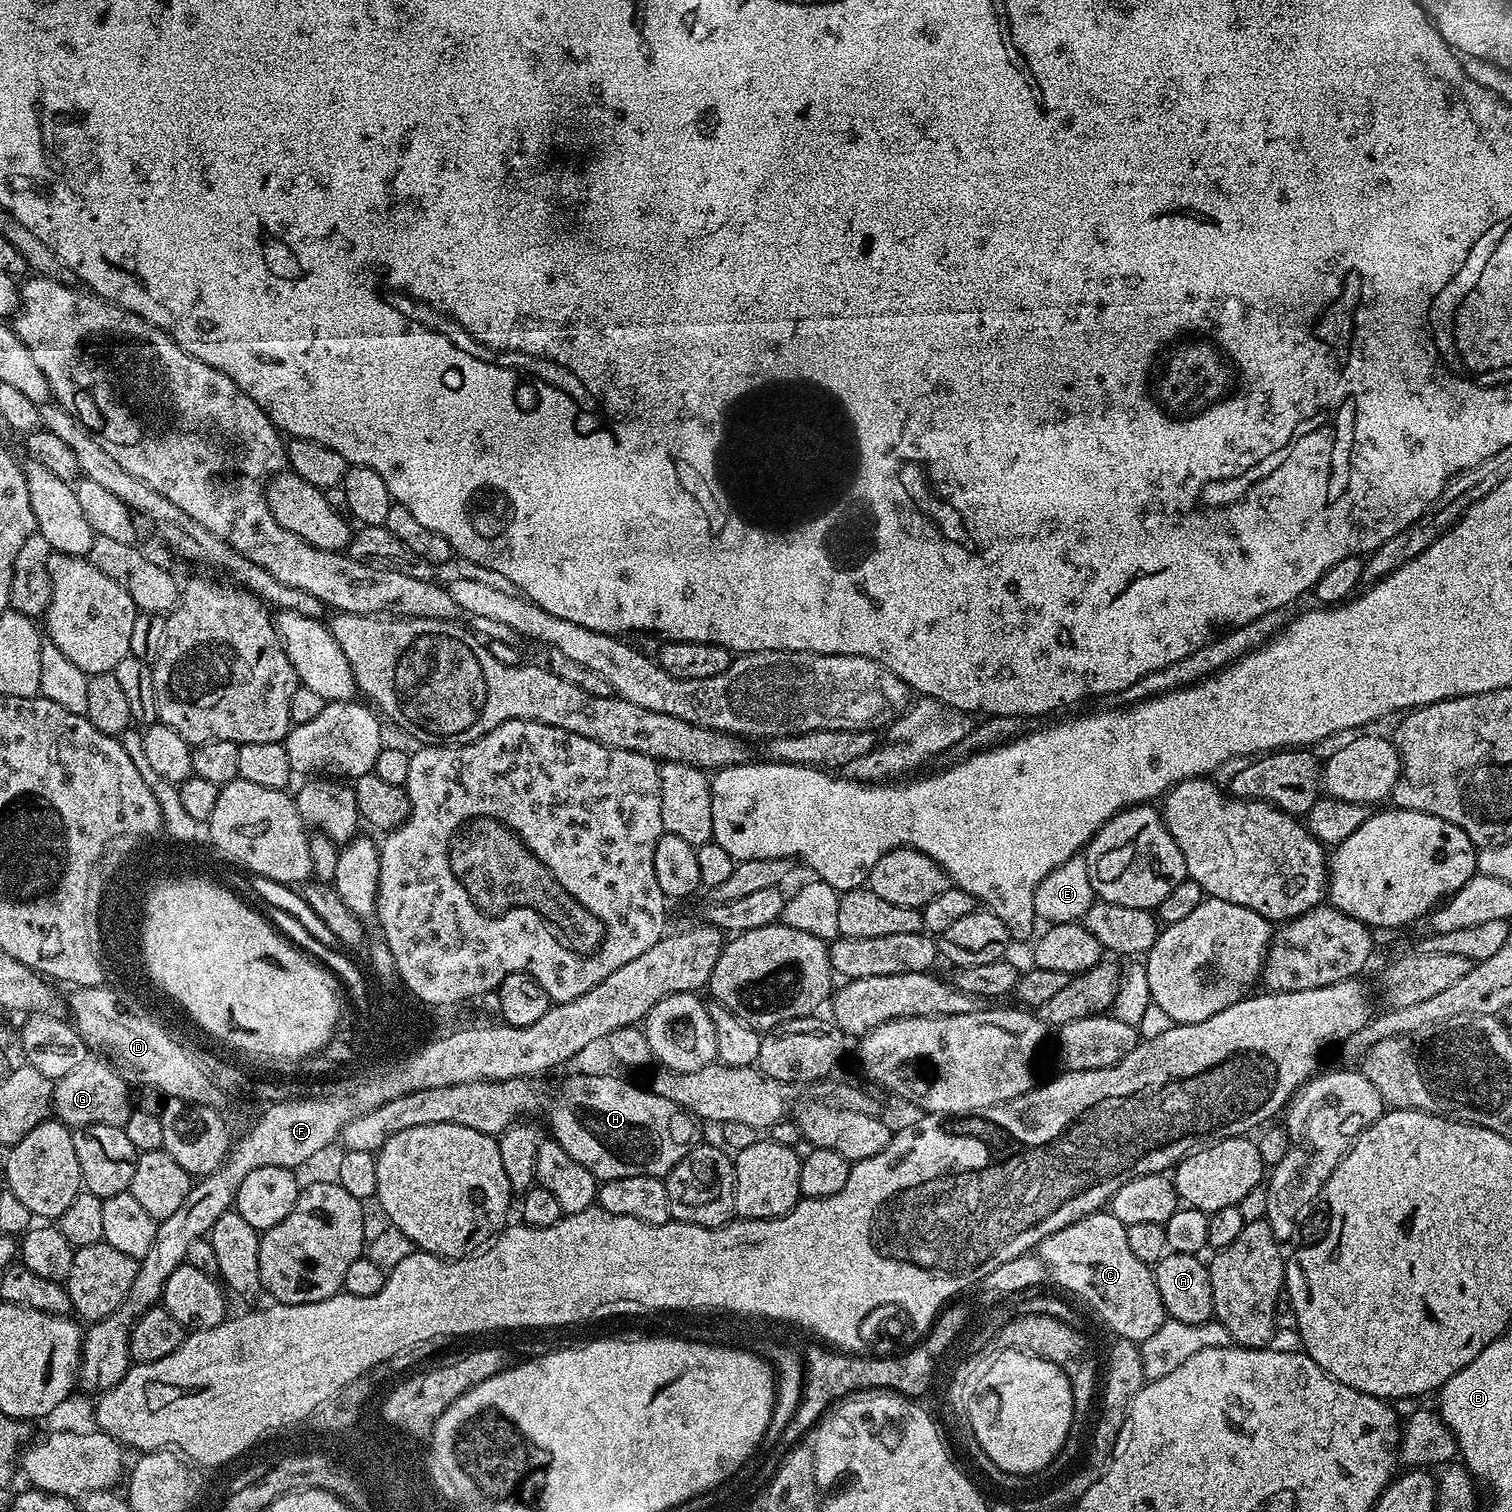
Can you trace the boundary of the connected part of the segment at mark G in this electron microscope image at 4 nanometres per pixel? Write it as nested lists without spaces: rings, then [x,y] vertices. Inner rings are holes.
[[[90,1058],[70,1070],[52,1085],[52,1107],[55,1119],[61,1120],[69,1128],[75,1130],[91,1124],[124,1127],[126,1118],[134,1111],[134,1100],[128,1097],[129,1081],[113,1070],[103,1059]]]

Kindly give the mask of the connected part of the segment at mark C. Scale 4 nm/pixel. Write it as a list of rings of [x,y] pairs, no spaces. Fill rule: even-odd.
[[[1101,1210],[1084,1216],[1070,1226],[1062,1226],[1054,1234],[1050,1234],[1039,1244],[1038,1254],[1048,1267],[1049,1277],[1057,1280],[1068,1292],[1073,1292],[1080,1300],[1085,1300],[1098,1315],[1104,1319],[1104,1324],[1121,1340],[1142,1342],[1158,1330],[1166,1319],[1162,1294],[1158,1294],[1156,1277],[1153,1269],[1146,1262],[1141,1262],[1130,1251],[1130,1242],[1126,1238],[1126,1226],[1114,1218],[1111,1211]]]

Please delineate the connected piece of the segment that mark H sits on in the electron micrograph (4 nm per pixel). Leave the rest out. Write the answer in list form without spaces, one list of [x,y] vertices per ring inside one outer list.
[[[572,1076],[560,1089],[556,1092],[556,1097],[552,1097],[550,1093],[543,1092],[540,1088],[535,1088],[531,1079],[522,1080],[479,1080],[478,1082],[464,1082],[458,1086],[438,1086],[438,1090],[414,1090],[414,1094],[406,1094],[402,1098],[394,1098],[394,1102],[386,1102],[386,1106],[378,1106],[378,1110],[370,1110],[370,1114],[362,1114],[358,1118],[354,1118],[351,1122],[340,1131],[339,1143],[347,1150],[366,1150],[367,1152],[377,1153],[380,1151],[389,1136],[398,1134],[402,1130],[410,1130],[414,1126],[434,1126],[435,1124],[453,1124],[454,1126],[470,1126],[470,1130],[478,1130],[487,1136],[499,1137],[501,1132],[505,1132],[510,1125],[517,1123],[521,1119],[523,1112],[545,1112],[548,1115],[548,1124],[552,1127],[550,1132],[551,1139],[558,1142],[558,1146],[562,1146],[562,1150],[566,1150],[566,1154],[570,1154],[570,1158],[574,1158],[574,1162],[582,1162],[582,1166],[586,1166],[586,1170],[590,1170],[590,1174],[596,1176],[597,1181],[603,1182],[613,1180],[614,1178],[626,1178],[627,1176],[658,1176],[665,1177],[668,1172],[677,1164],[682,1162],[682,1158],[697,1143],[696,1124],[697,1117],[685,1108],[674,1106],[674,1102],[669,1102],[666,1098],[658,1098],[658,1094],[654,1094],[647,1087],[639,1088],[636,1084],[627,1084],[624,1080],[619,1080],[616,1076]]]

